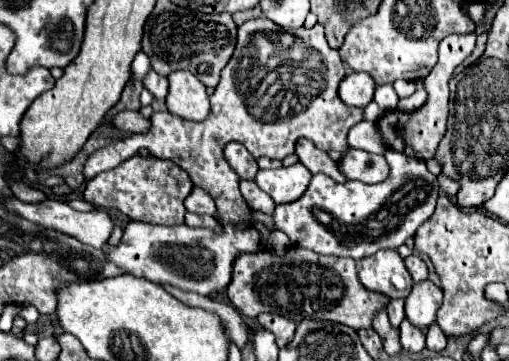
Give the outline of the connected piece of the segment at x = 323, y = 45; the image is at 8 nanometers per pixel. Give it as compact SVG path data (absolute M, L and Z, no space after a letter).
M256 18L248 20L238 28L238 44L236 50L230 58L230 62L224 66L220 82L212 94L212 110L210 116L202 122L192 122L184 120L180 116L174 116L170 112L154 112L152 114L152 130L144 136L132 134L120 140L110 142L108 146L96 150L84 164L84 180L92 180L96 174L104 170L116 168L122 160L138 154L140 148L146 148L154 158L166 158L184 168L190 176L190 180L208 190L210 196L216 200L216 208L222 216L220 224L230 224L230 222L244 222L250 220L252 210L242 198L239 190L239 176L231 169L226 158L224 158L224 146L228 142L240 142L246 146L246 150L254 156L268 156L268 158L278 158L284 160L288 154L294 154L294 146L298 138L310 138L320 150L348 150L348 130L362 122L364 112L362 108L352 108L346 106L338 98L338 84L344 80L344 64L338 54L338 50L330 48L326 38L324 38L324 28L316 24L314 28L298 28L296 32L288 32L268 18Z

